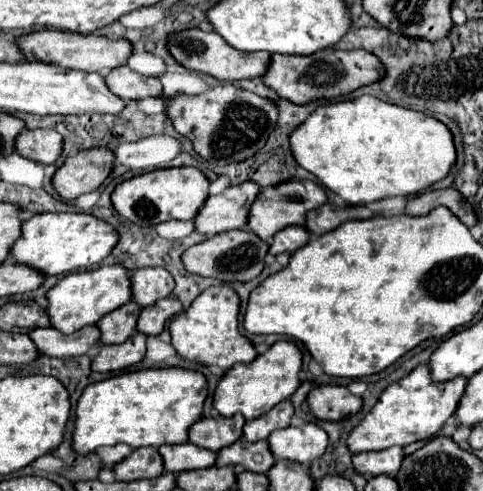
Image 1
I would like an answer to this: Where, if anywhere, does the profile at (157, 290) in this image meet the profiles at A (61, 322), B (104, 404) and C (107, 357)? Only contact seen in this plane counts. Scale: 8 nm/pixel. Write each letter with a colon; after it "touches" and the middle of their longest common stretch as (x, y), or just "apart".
A: touches (130, 285)
B: apart
C: apart

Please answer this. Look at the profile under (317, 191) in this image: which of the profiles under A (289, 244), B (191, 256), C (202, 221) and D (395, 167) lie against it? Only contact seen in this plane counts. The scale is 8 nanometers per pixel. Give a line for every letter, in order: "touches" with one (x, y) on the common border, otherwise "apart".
A: touches (285, 228)
B: touches (256, 234)
C: touches (251, 206)
D: touches (322, 185)

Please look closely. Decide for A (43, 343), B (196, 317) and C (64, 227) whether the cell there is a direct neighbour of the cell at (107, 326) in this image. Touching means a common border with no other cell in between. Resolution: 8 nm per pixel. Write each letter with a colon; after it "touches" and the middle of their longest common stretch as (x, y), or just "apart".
A: touches (99, 332)
B: apart
C: apart

